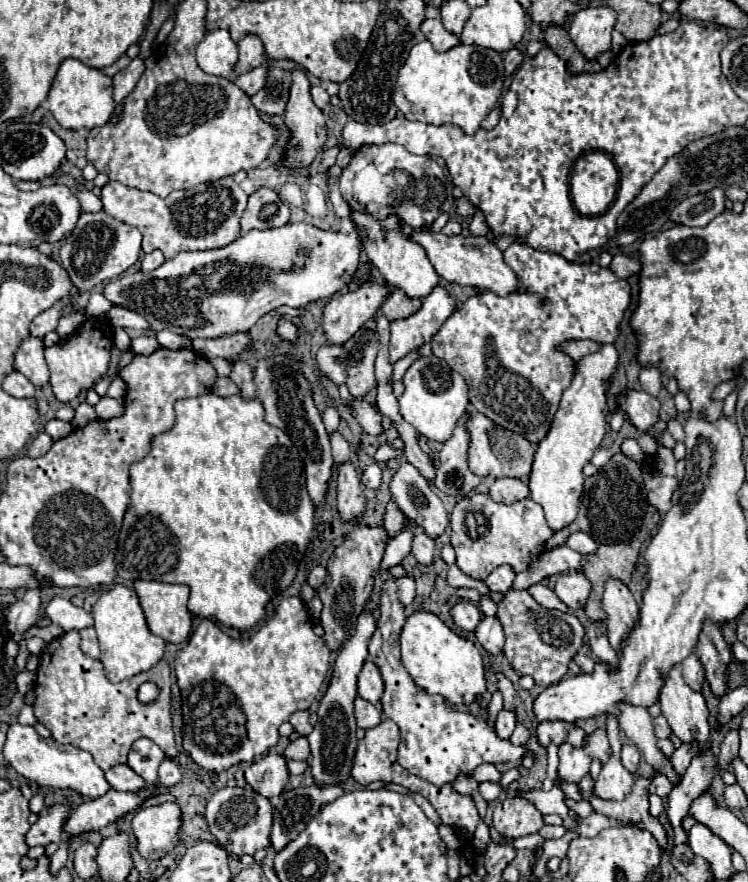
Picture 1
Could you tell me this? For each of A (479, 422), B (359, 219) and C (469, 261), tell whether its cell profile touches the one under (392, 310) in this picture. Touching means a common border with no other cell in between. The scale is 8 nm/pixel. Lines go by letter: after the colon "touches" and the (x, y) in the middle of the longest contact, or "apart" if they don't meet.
A: apart
B: touches (406, 293)
C: apart

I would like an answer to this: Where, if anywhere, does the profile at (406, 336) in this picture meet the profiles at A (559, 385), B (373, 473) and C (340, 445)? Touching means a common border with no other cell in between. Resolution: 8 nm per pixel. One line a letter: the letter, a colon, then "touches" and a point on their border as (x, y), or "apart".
A: touches (441, 326)
B: apart
C: apart

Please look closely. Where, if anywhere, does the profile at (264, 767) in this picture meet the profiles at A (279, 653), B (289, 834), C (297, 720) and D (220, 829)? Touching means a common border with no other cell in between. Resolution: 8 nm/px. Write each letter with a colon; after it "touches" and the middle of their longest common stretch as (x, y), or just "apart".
A: touches (259, 756)
B: touches (279, 794)
C: apart
D: touches (258, 793)

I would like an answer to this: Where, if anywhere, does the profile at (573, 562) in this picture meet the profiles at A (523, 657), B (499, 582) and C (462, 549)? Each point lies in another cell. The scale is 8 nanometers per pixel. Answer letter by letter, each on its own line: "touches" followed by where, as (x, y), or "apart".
A: touches (518, 590)
B: touches (512, 581)
C: touches (531, 562)

